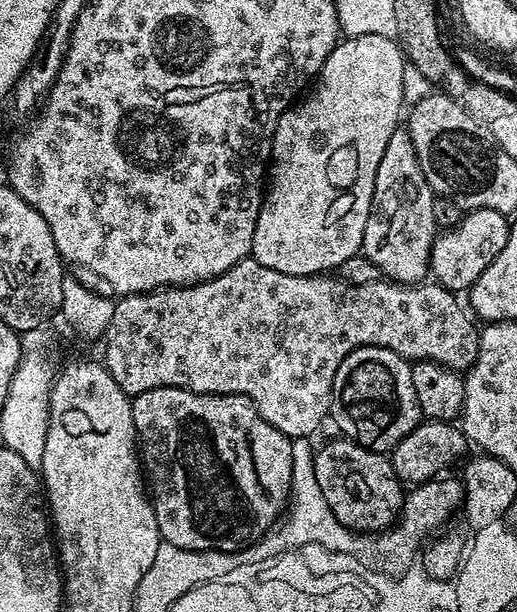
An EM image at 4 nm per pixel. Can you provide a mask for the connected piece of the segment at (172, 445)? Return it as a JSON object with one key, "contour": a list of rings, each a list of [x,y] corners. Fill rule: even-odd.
{"contour":[[[162,387],[161,389],[147,389],[137,393],[131,398],[131,402],[138,442],[138,456],[142,462],[142,473],[146,478],[147,488],[150,490],[152,510],[158,519],[158,531],[167,544],[179,549],[193,549],[194,551],[220,549],[222,552],[239,553],[240,550],[246,550],[248,546],[261,541],[281,520],[291,495],[291,447],[293,438],[287,437],[285,433],[263,421],[250,398],[237,393],[195,393],[189,389]]]}

